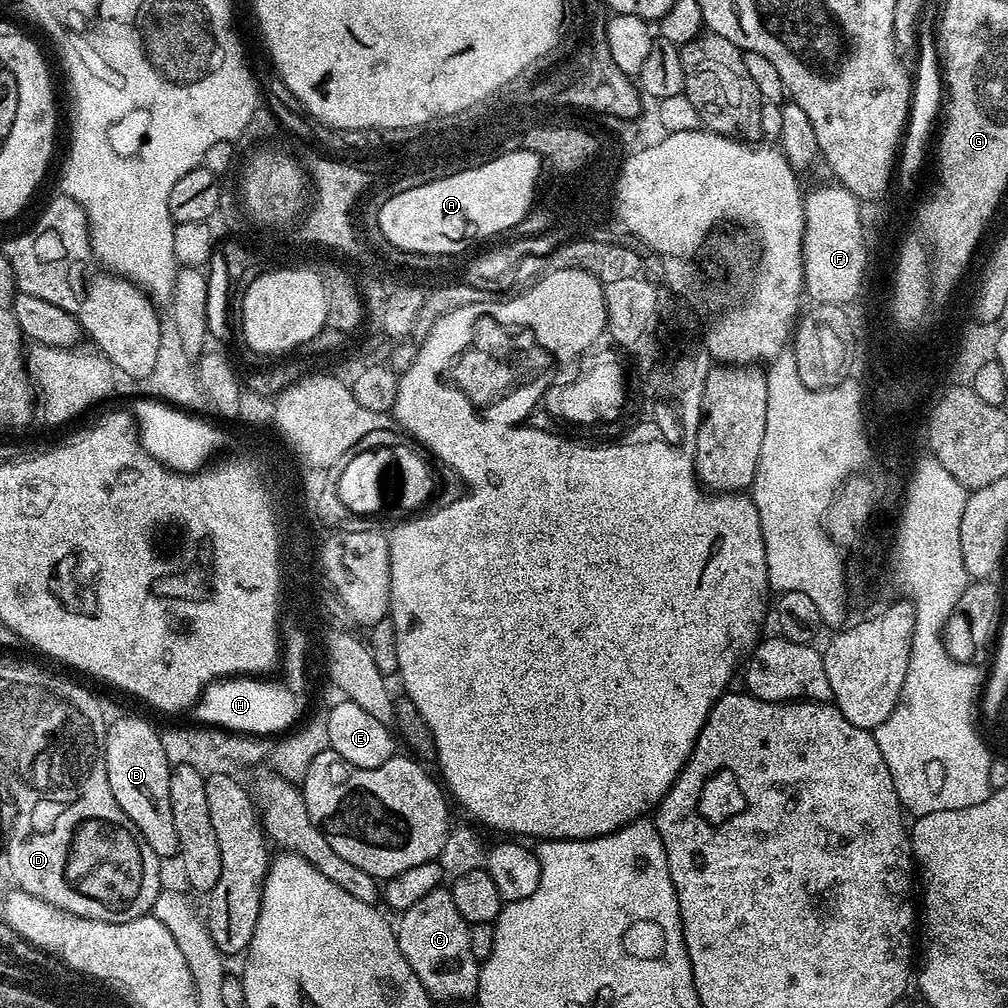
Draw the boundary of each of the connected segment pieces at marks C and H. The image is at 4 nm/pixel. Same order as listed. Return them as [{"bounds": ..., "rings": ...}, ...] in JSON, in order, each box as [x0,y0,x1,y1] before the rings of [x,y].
[{"bounds":[394,886,481,1001],"rings":[[[444,886],[430,890],[430,894],[414,902],[410,910],[399,913],[397,920],[400,921],[395,921],[394,927],[398,950],[402,950],[402,958],[410,962],[410,970],[418,974],[433,1001],[471,1001],[480,985],[481,961],[476,960],[474,950],[470,950],[472,929],[462,914],[458,914],[451,891]]]},{"bounds":[190,676,304,736],"rings":[[[258,676],[221,677],[204,687],[190,715],[195,723],[251,735],[276,736],[293,729],[304,712],[304,700],[292,686]]]}]

